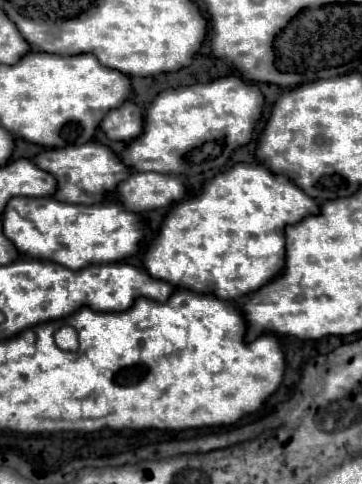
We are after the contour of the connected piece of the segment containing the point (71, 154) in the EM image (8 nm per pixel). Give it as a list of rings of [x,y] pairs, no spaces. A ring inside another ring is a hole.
[[[94,141],[84,145],[74,145],[74,147],[46,149],[34,157],[34,163],[42,171],[56,177],[58,185],[56,185],[54,197],[58,201],[72,201],[80,205],[102,203],[106,199],[106,193],[114,191],[116,185],[130,175],[130,169],[108,147]]]

